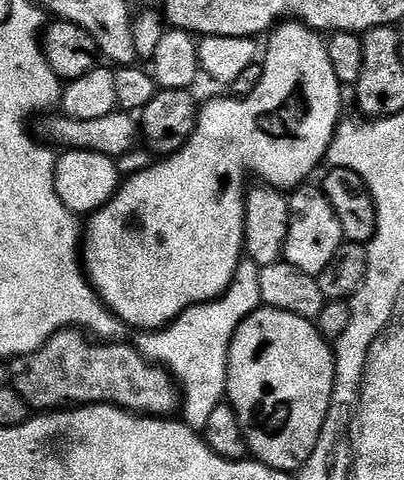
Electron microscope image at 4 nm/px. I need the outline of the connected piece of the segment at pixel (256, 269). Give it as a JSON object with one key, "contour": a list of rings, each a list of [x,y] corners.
{"contour":[[[251,261],[239,264],[233,283],[214,302],[187,308],[164,330],[151,330],[136,335],[137,351],[156,366],[163,366],[173,375],[183,391],[183,418],[191,429],[204,432],[207,420],[227,398],[227,364],[231,340],[241,321],[262,305],[259,292],[261,267]]]}

